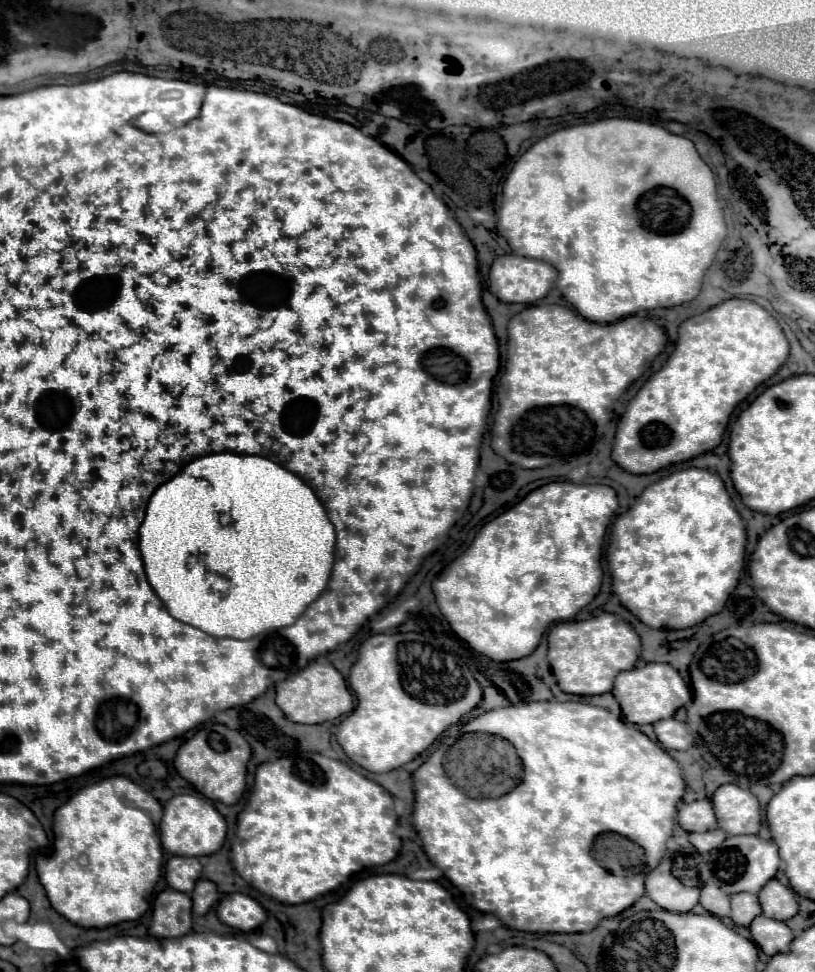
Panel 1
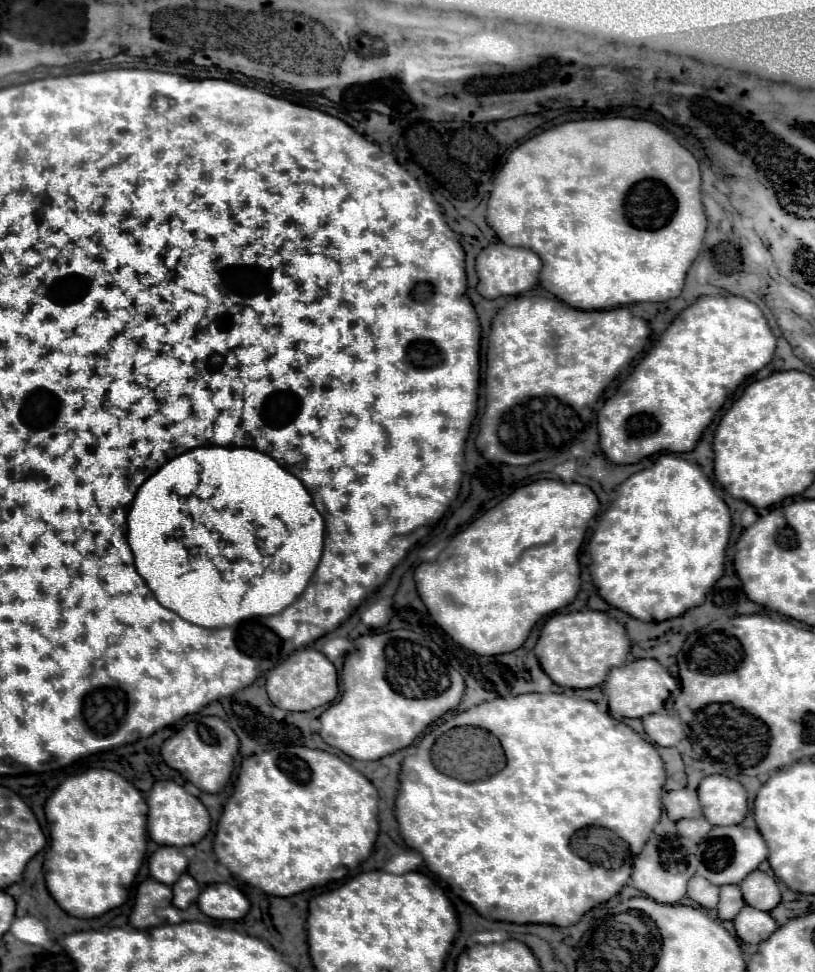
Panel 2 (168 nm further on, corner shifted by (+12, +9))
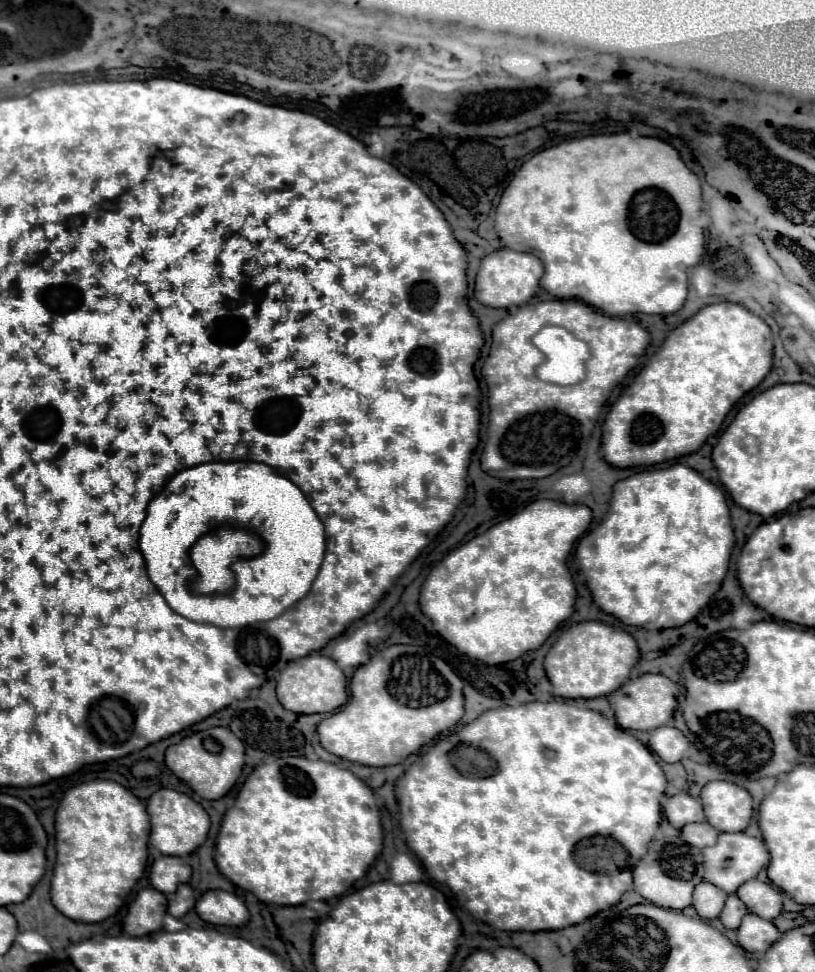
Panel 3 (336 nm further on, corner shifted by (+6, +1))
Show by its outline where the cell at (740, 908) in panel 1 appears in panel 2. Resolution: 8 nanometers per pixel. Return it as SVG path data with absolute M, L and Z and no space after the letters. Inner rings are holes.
M721 886L721 900L717 906L717 914L721 920L733 920L743 906L745 900L739 886Z

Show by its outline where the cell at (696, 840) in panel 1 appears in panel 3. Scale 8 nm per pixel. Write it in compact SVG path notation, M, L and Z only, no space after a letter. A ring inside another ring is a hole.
M697 822L683 826L681 836L687 844L695 848L707 848L707 846L715 846L715 838L719 836L719 832L709 822Z

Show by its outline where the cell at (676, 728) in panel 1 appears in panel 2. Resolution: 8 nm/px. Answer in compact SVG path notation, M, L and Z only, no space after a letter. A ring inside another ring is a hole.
M649 714L643 718L643 728L651 742L659 746L675 746L679 740L685 738L685 730L679 718L669 714Z

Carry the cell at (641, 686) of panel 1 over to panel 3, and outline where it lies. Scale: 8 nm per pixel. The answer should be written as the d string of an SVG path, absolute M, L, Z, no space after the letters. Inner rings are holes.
M643 674L635 680L625 682L619 690L611 692L607 696L607 700L609 700L609 704L615 712L617 724L621 728L625 728L625 730L653 730L653 728L665 726L673 718L673 712L677 706L675 694L677 694L677 684L673 680L669 680L667 676Z

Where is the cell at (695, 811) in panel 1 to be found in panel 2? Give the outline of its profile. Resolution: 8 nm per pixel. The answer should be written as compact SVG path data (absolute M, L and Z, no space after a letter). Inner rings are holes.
M683 788L683 790L671 790L663 794L663 808L667 810L667 816L677 822L683 818L701 818L701 804L695 790Z

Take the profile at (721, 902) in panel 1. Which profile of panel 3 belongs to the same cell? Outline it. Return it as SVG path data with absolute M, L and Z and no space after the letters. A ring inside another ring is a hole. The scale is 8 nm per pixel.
M701 882L693 890L693 908L703 920L711 920L721 914L725 898L727 894L723 890L713 886L711 882Z

